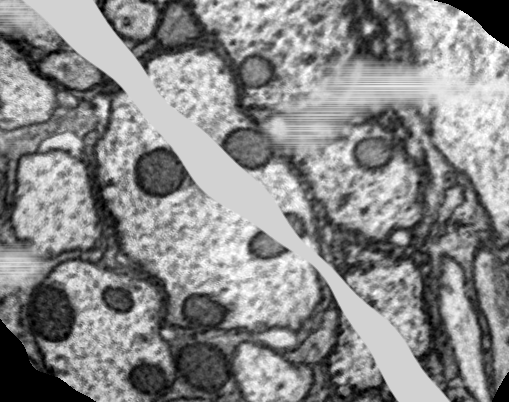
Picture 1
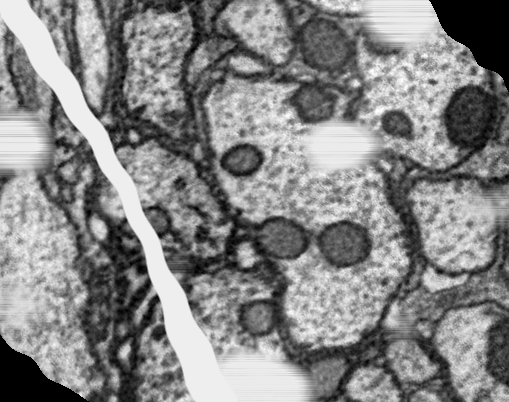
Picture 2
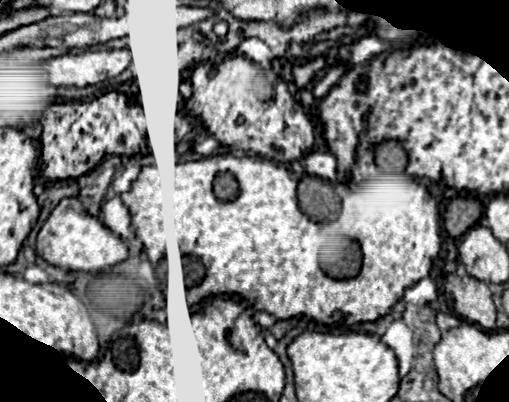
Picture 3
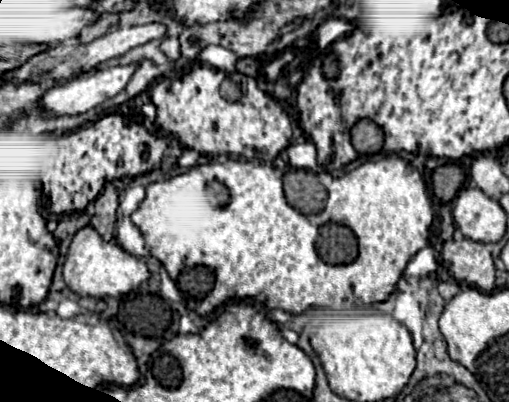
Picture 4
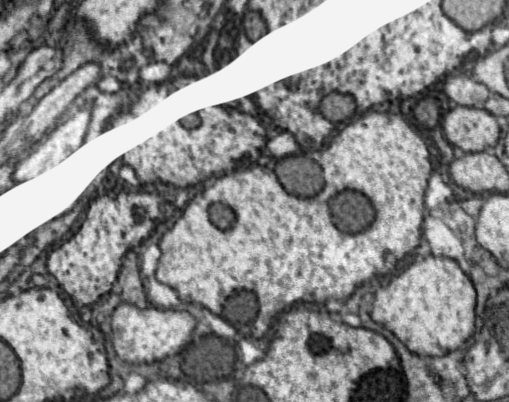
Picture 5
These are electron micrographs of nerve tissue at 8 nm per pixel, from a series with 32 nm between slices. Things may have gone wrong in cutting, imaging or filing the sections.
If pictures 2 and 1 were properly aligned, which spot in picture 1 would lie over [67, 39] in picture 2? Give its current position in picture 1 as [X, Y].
[486, 317]

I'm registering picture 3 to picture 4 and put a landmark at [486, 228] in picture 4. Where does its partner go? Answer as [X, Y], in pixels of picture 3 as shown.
[491, 269]

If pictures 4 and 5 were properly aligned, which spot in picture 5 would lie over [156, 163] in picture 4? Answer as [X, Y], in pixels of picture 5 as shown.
[155, 219]

